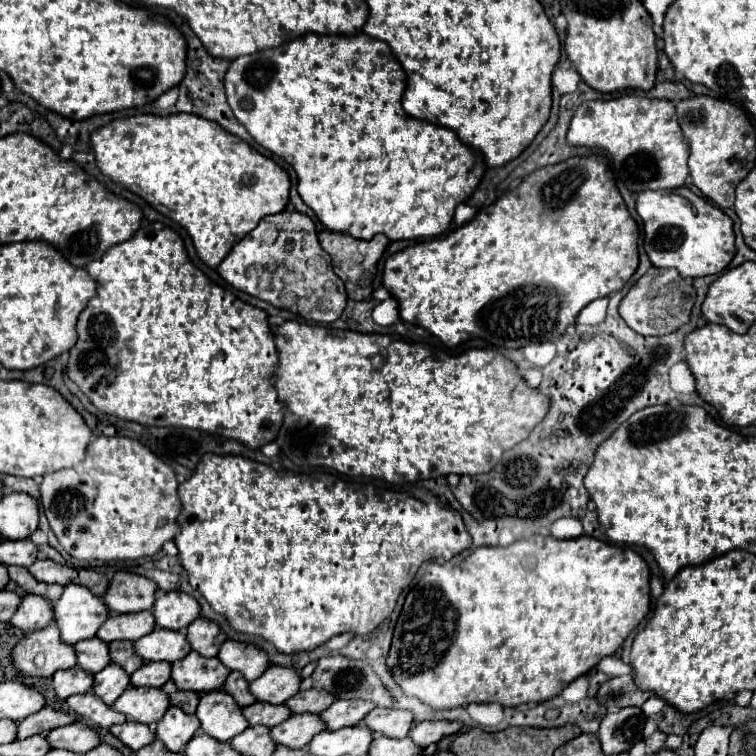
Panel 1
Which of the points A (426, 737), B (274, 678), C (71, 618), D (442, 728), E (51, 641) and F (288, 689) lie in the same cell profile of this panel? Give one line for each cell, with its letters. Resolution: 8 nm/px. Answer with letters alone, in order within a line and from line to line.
A D
B F
C
E

